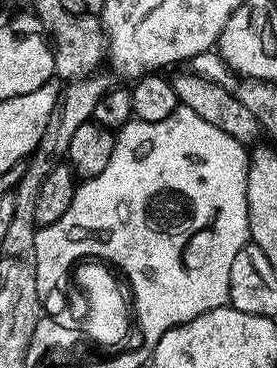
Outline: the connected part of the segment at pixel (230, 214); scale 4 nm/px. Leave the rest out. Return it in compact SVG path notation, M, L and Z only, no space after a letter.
M180 105L173 116L163 122L141 122L132 120L126 122L121 128L121 136L115 140L115 154L109 156L109 168L97 176L80 181L75 187L75 194L79 198L79 206L70 204L69 210L61 216L63 230L71 230L71 238L87 238L85 248L90 254L109 256L110 262L123 268L127 274L128 282L133 288L132 314L138 325L147 326L147 334L151 340L158 340L165 332L169 332L173 324L193 320L196 314L204 314L213 308L221 308L231 301L229 292L229 268L233 268L233 260L241 248L248 245L247 232L247 163L249 150L234 139L227 132L202 120L201 116L191 111L189 107Z

